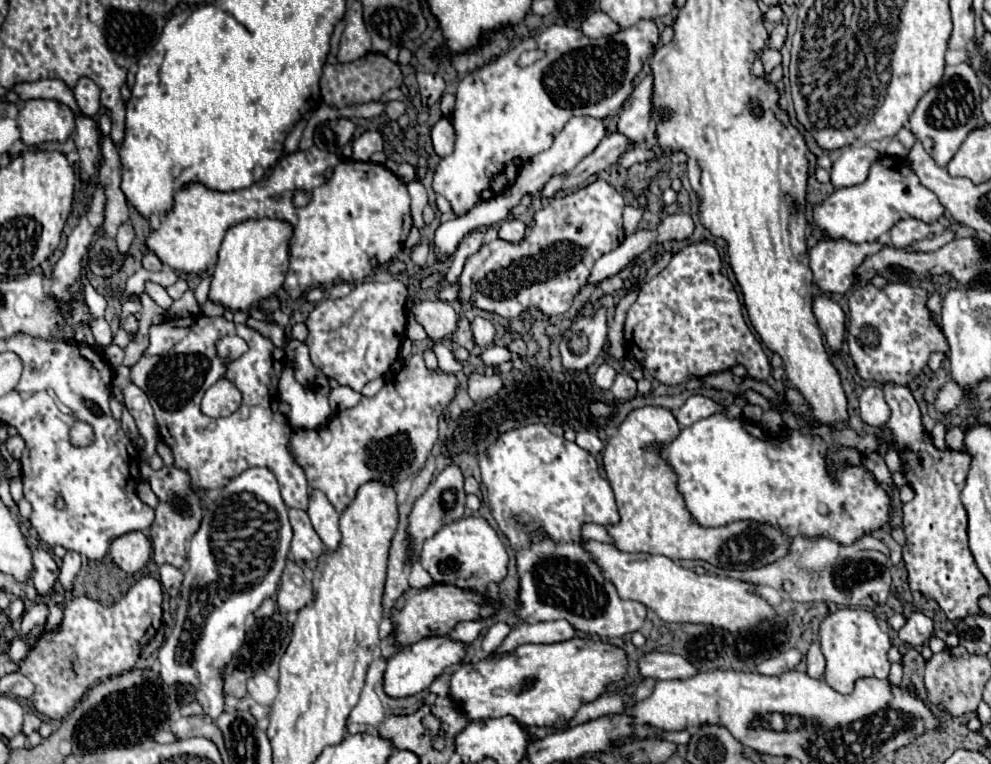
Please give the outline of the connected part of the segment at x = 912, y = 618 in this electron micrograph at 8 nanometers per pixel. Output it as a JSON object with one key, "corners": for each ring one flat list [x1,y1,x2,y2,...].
{"corners":[[913,612,907,616,905,626,899,630,899,638,909,646,923,646,931,638,933,622,923,612]]}

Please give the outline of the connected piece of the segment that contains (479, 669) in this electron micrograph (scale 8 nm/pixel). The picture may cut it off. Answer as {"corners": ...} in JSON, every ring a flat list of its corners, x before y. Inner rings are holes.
{"corners":[[571,638,557,644,523,644,515,648,515,652,495,652,473,664,459,664,449,682,449,696,457,704,461,704,467,720,513,716,523,726,545,726,559,730,567,726,581,704,593,702,607,684,621,680,625,676,625,670,625,652,611,644,585,638]]}

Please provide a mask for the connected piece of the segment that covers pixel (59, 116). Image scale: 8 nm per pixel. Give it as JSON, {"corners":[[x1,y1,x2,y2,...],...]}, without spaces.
{"corners":[[27,100,17,118,21,140,39,144,47,140,65,142,75,130,75,116,69,106,57,100]]}

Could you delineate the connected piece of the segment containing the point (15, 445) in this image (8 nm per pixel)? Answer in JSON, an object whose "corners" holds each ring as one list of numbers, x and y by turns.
{"corners":[[16,435,7,442,7,450,11,453,14,459,19,460,22,456,21,450,25,448,25,442,21,436]]}

